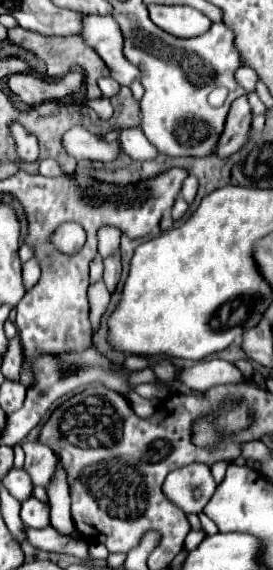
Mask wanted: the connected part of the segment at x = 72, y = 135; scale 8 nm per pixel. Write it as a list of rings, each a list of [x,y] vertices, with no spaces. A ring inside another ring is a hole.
[[[75,124],[63,136],[63,146],[67,152],[81,160],[93,162],[113,162],[121,154],[121,142],[107,142],[101,134],[91,134],[85,126]]]

